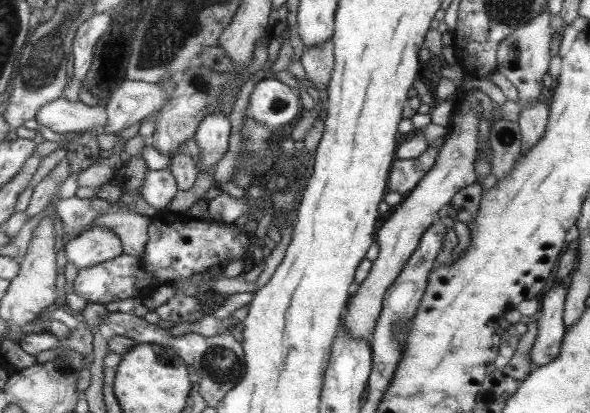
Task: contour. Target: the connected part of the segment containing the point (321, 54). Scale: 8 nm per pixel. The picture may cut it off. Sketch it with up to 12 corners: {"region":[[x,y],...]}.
{"region":[[333,38],[304,49],[307,81],[319,92],[330,83],[335,65]]}

